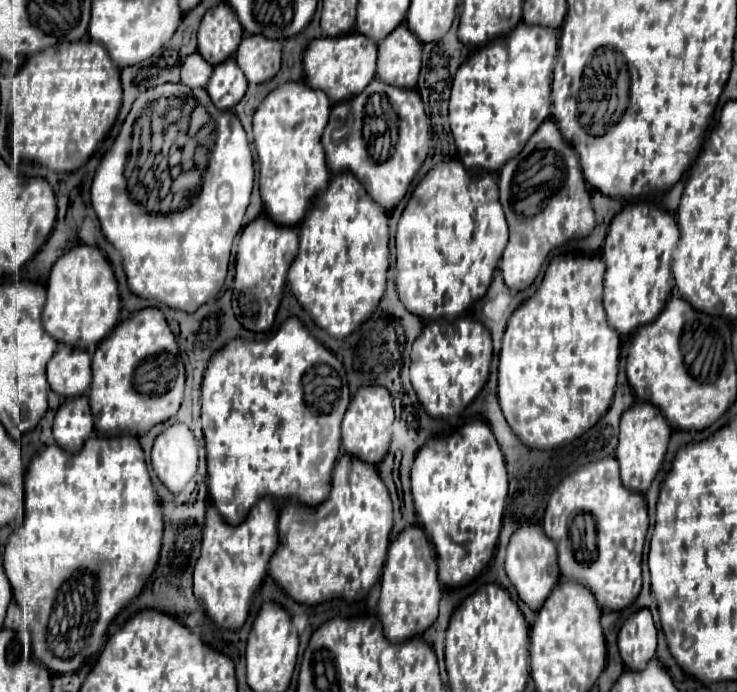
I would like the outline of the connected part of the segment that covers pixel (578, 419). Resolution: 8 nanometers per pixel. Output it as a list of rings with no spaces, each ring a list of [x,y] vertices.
[[[555,255],[533,297],[509,317],[499,353],[497,397],[509,427],[533,449],[555,449],[591,429],[609,409],[617,383],[619,333],[607,323],[603,309],[605,261],[601,255]]]

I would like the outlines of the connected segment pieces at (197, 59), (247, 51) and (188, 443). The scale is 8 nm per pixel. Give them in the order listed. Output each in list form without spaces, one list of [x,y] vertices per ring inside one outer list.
[[[191,53],[183,63],[181,63],[181,83],[189,87],[205,87],[209,77],[213,73],[213,65],[207,63],[201,53]]]
[[[247,35],[239,43],[237,63],[249,83],[269,81],[281,65],[281,43],[263,35]]]
[[[171,423],[155,437],[151,463],[169,491],[179,493],[197,471],[197,439],[185,423]]]

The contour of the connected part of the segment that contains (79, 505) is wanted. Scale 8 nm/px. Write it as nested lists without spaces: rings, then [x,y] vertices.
[[[121,435],[121,437],[91,437],[85,441],[83,449],[77,453],[65,453],[59,445],[45,445],[29,463],[29,469],[25,473],[25,497],[24,514],[25,519],[19,529],[15,529],[7,543],[5,543],[5,553],[3,553],[3,567],[9,577],[15,601],[19,603],[22,613],[23,627],[29,629],[31,643],[33,643],[33,653],[43,665],[55,673],[71,673],[73,669],[79,669],[87,657],[99,651],[103,645],[103,635],[113,621],[113,617],[133,599],[141,593],[143,585],[151,577],[161,551],[161,537],[163,537],[163,511],[161,503],[157,501],[157,489],[149,477],[147,463],[145,463],[145,453],[141,449],[141,443],[133,435]]]

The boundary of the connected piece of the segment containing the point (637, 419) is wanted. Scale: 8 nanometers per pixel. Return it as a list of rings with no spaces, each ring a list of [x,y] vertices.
[[[639,401],[623,411],[621,423],[619,423],[619,445],[615,449],[615,457],[621,465],[621,481],[627,489],[633,489],[637,493],[647,493],[651,481],[655,479],[663,463],[669,435],[671,435],[671,427],[663,417],[661,409],[657,409],[653,403]]]

